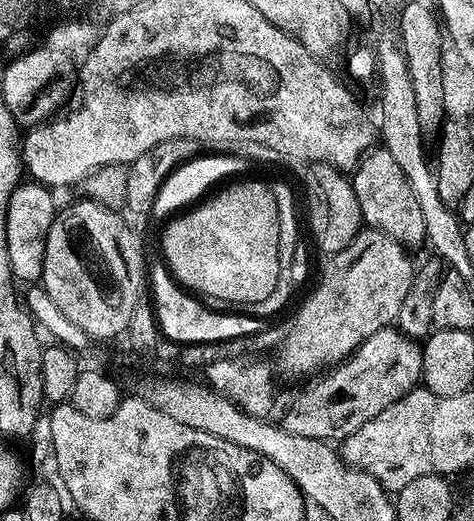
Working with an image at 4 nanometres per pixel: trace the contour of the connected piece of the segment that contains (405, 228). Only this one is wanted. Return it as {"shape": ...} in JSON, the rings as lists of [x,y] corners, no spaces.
{"shape":[[[377,145],[361,156],[356,167],[352,168],[351,178],[355,197],[359,197],[359,209],[362,220],[370,228],[382,231],[398,239],[403,245],[426,242],[423,212],[419,210],[419,200],[403,177],[403,169],[392,159],[391,153]]]}

